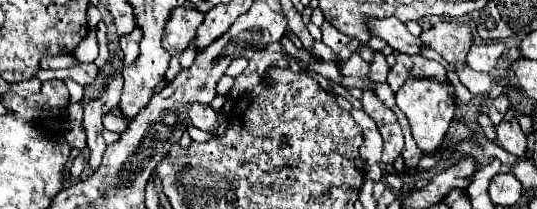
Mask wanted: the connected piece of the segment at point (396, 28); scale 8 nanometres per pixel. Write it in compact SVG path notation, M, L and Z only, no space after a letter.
M396 17L374 19L374 21L370 21L370 29L372 29L374 37L384 39L394 51L400 51L400 53L418 55L418 53L422 53L424 47L428 47L420 37L414 37L406 29L406 25Z

